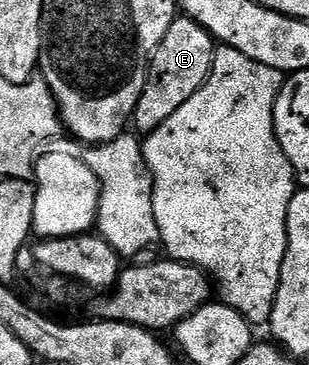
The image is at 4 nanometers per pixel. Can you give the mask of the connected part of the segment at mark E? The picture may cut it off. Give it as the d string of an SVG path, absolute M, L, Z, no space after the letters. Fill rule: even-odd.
M186 16L176 17L169 32L165 32L165 40L156 48L151 56L151 65L147 67L147 83L143 85L141 100L137 100L137 108L133 119L133 126L140 135L146 136L153 133L211 74L211 65L215 55L217 43L210 32L199 26L193 19Z

